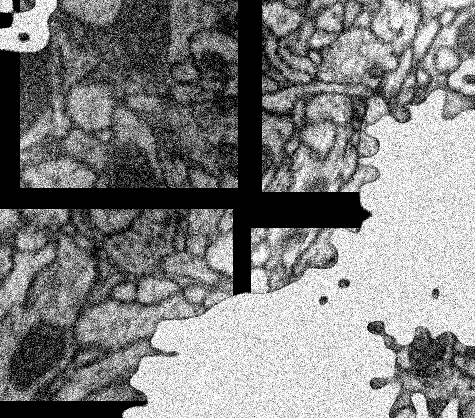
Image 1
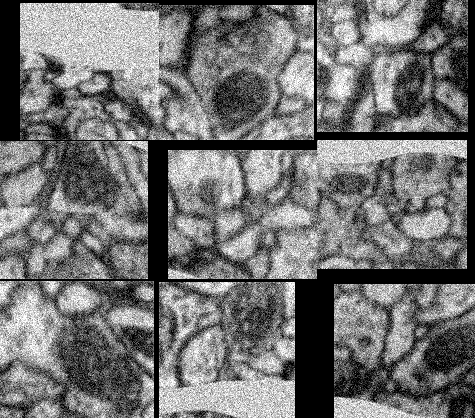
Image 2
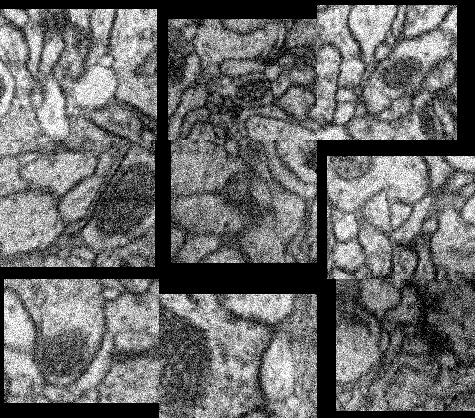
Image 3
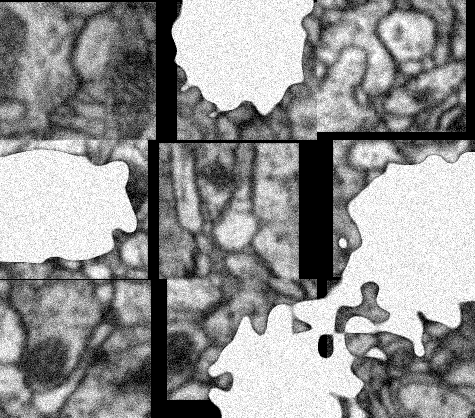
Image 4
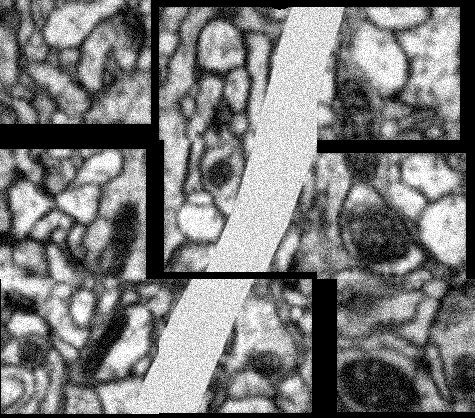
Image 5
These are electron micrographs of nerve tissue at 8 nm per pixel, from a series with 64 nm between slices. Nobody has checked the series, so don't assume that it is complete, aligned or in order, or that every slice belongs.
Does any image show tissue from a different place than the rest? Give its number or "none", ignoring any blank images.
none

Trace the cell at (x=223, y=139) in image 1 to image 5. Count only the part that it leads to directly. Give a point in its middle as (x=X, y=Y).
(x=222, y=169)

